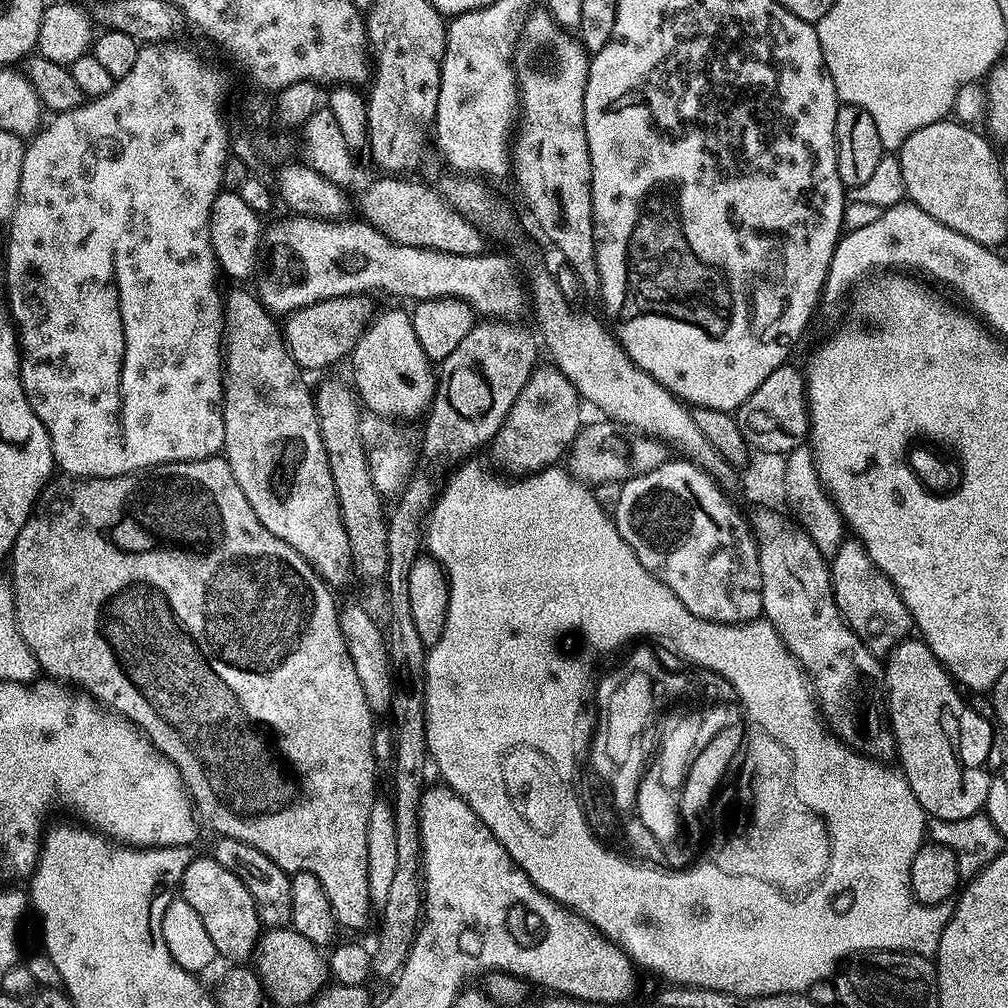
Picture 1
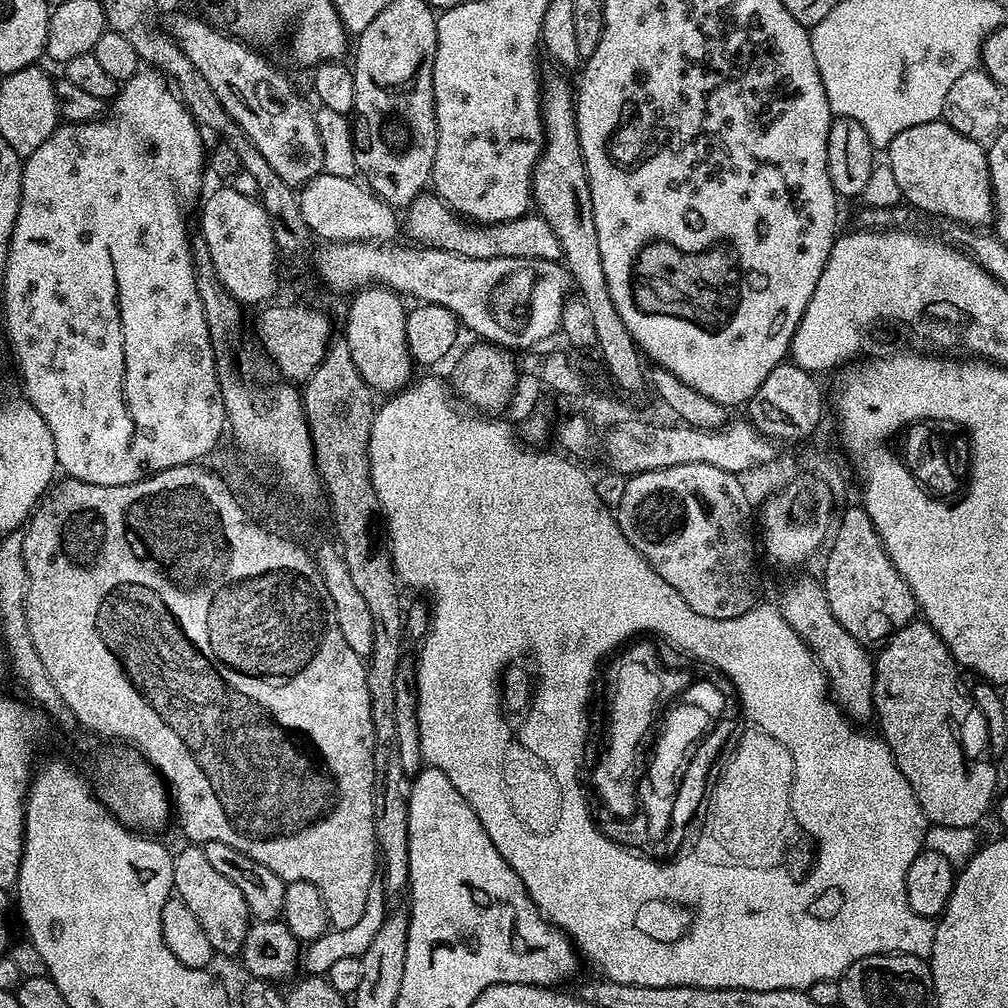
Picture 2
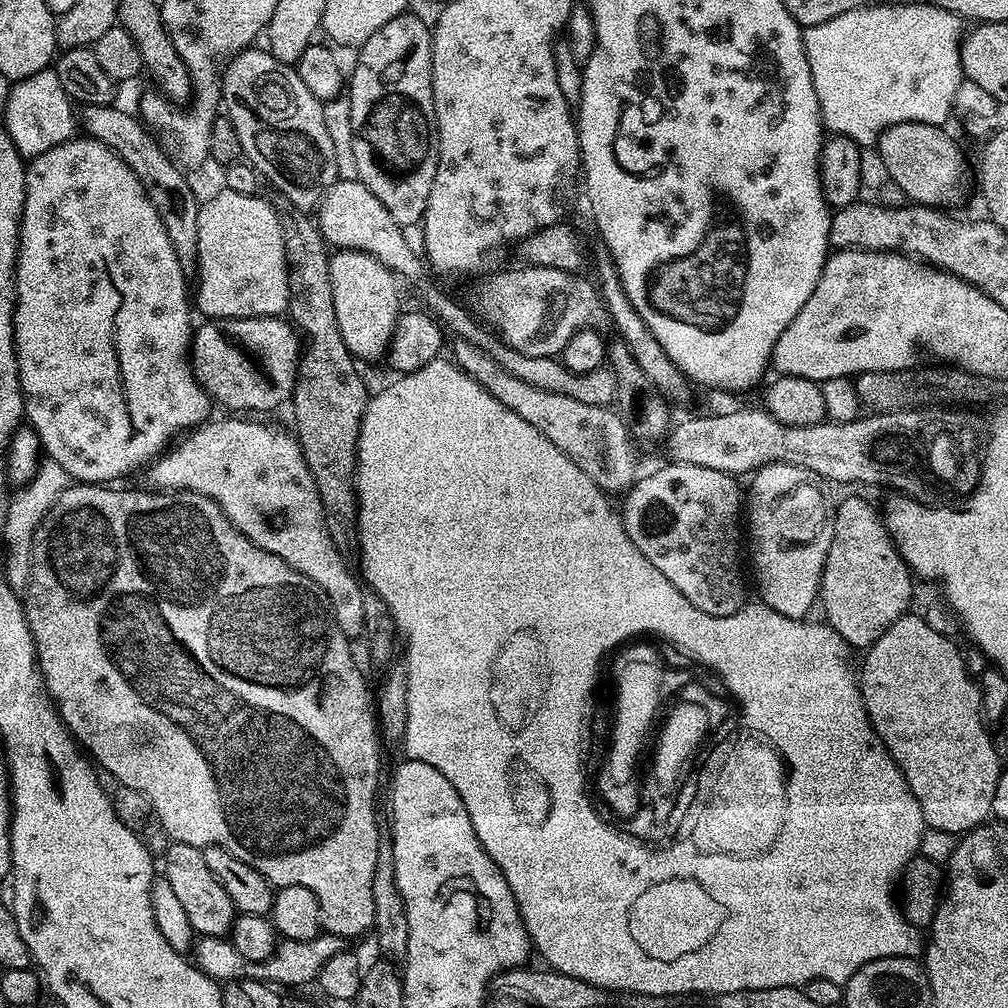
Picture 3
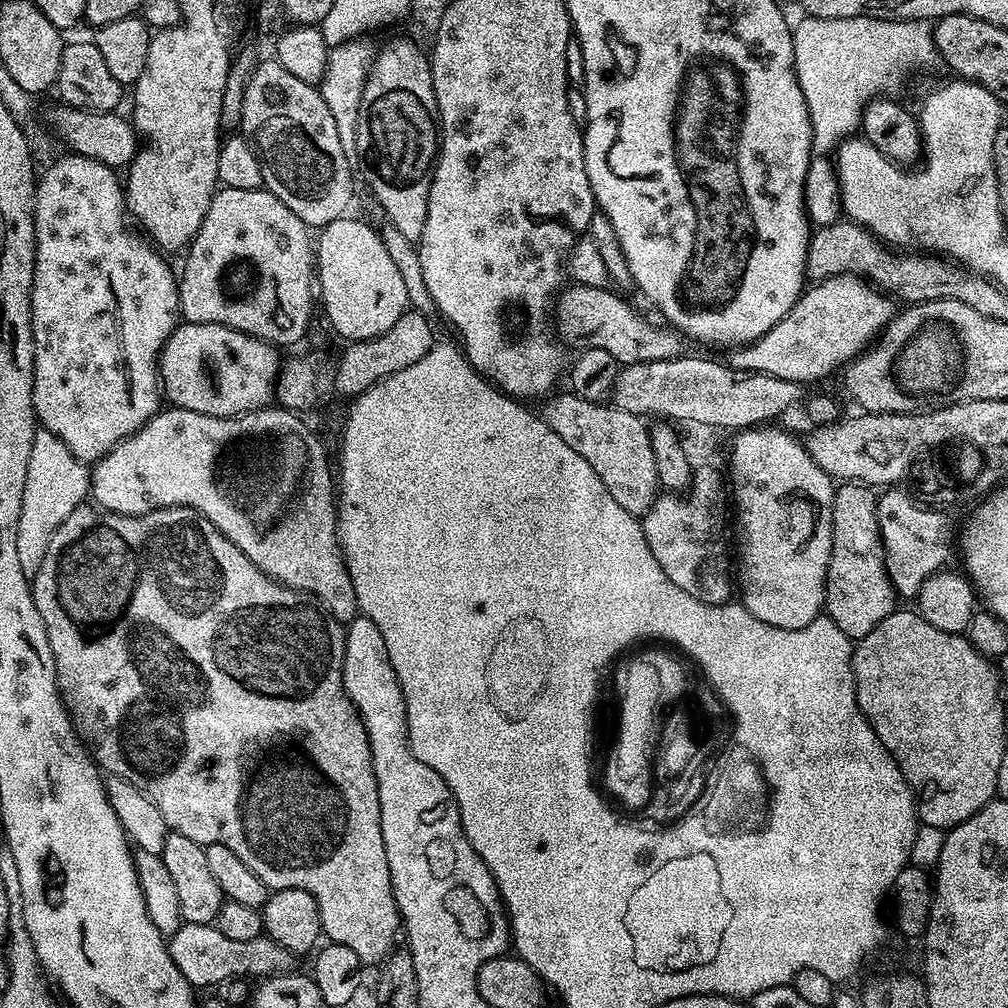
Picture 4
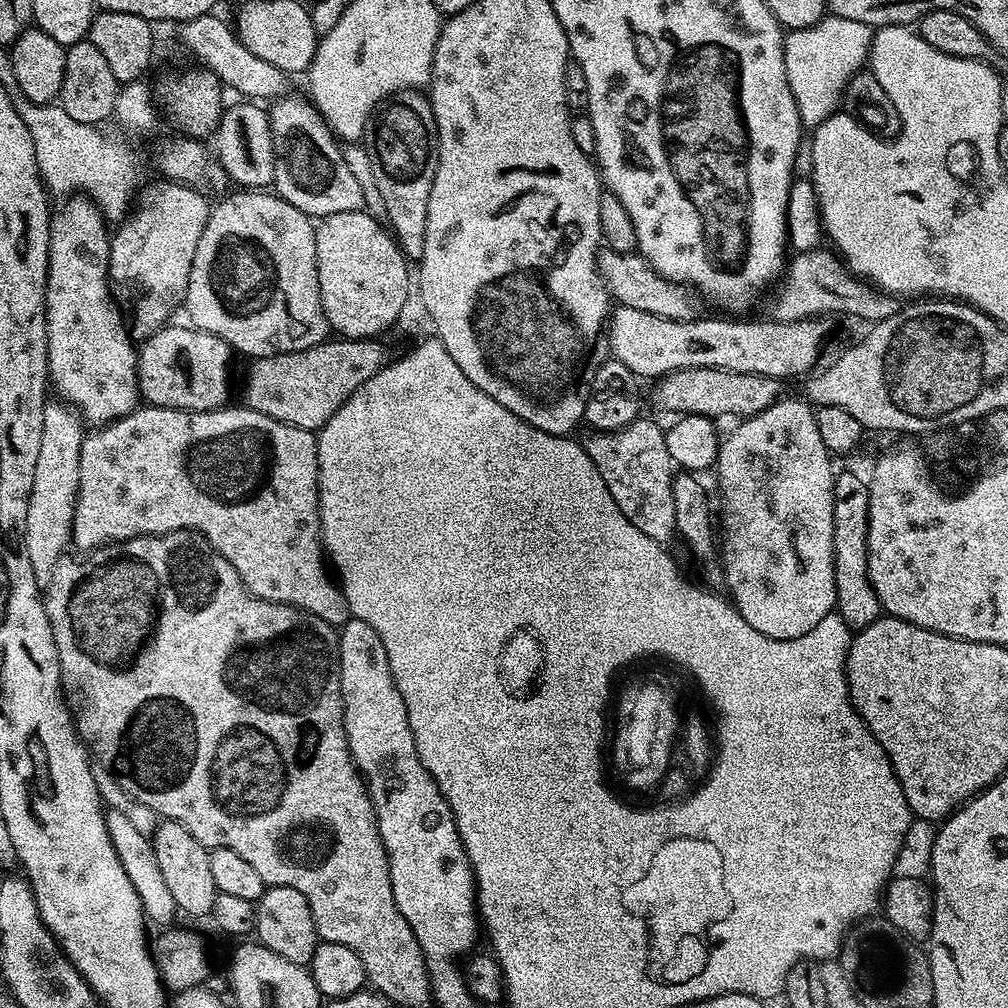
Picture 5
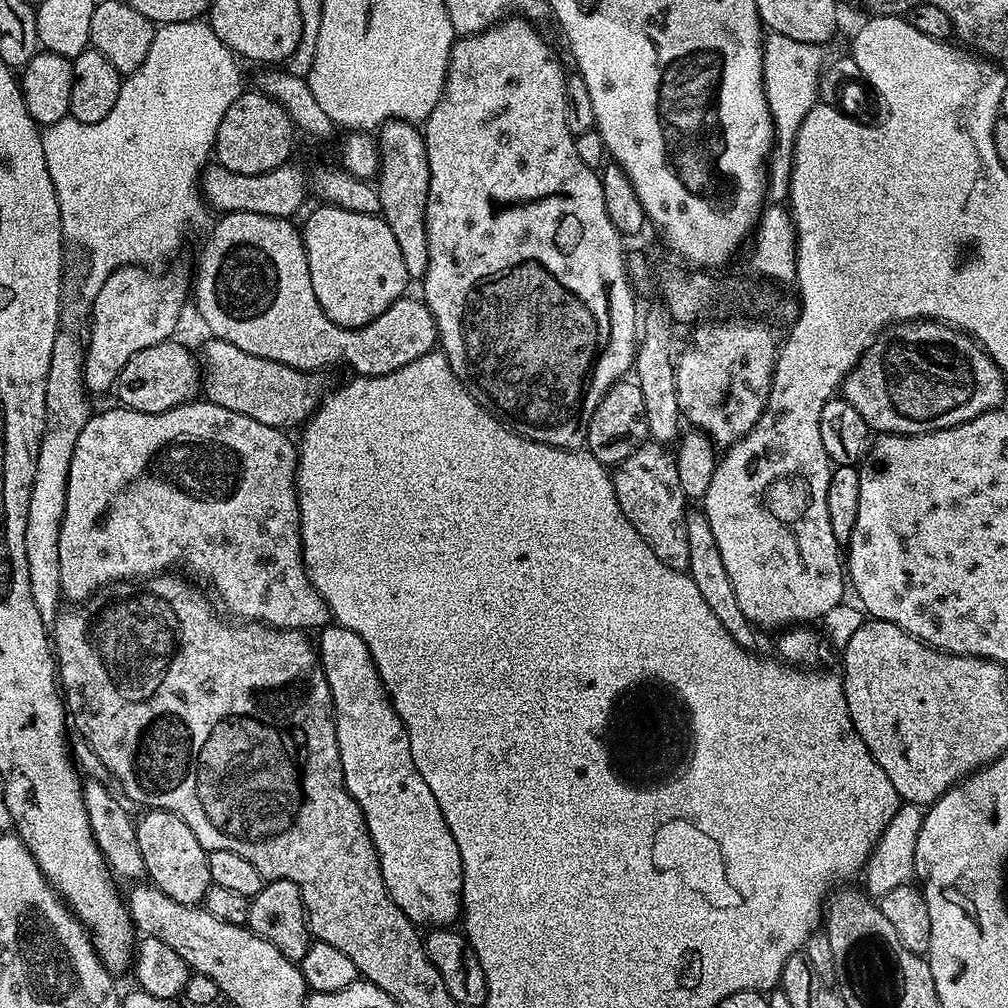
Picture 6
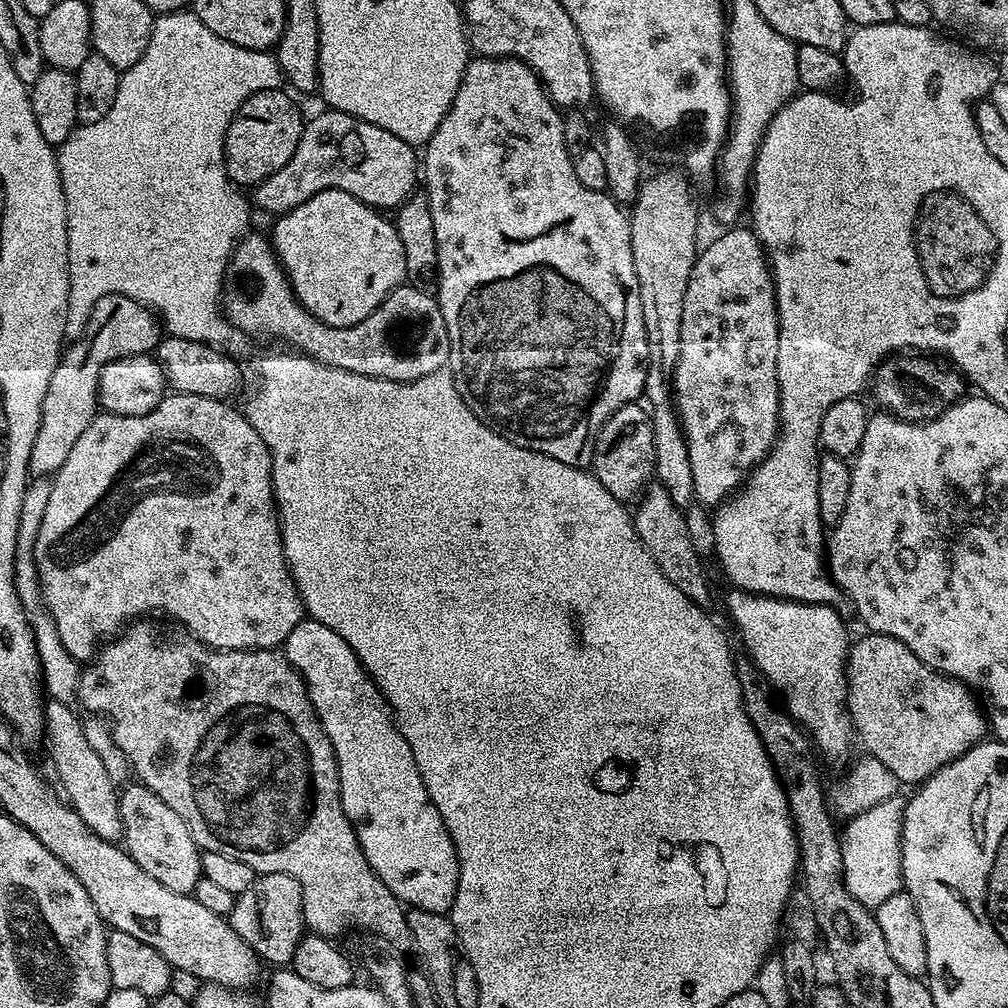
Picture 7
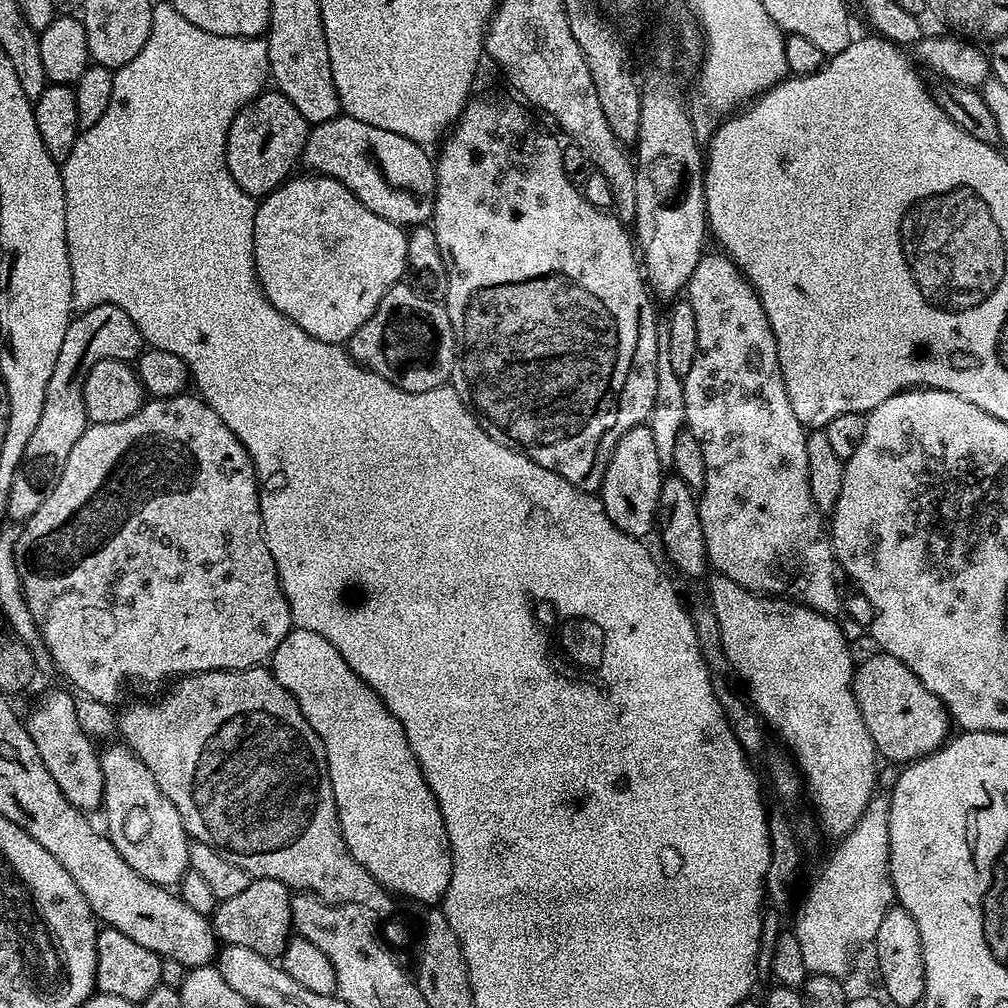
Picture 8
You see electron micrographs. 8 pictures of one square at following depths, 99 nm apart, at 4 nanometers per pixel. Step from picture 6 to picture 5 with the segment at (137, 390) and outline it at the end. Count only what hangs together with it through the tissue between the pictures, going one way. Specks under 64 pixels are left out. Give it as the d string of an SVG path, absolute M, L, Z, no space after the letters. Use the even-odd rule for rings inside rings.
M165 326L158 329L153 336L147 337L139 345L136 358L136 377L140 383L140 395L145 405L154 408L177 408L187 412L212 412L223 408L228 400L228 343L209 332L198 328L172 328Z

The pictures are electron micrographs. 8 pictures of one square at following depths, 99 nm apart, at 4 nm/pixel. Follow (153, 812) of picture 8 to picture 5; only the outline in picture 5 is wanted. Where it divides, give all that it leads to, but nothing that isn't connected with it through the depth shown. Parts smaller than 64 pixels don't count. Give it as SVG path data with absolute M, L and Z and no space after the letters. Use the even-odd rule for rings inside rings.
M161 819L156 832L151 836L155 857L158 858L159 869L163 879L174 896L174 902L181 913L189 912L192 916L207 917L214 906L217 890L214 878L210 875L209 849L205 848L182 822Z

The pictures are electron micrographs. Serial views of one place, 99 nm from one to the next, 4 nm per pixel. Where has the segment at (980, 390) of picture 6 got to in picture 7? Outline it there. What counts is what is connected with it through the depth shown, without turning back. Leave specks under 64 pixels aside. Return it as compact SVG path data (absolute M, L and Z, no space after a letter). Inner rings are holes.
M928 354L889 355L876 367L876 375L870 381L870 393L884 407L881 409L911 424L923 424L926 420L938 418L965 395L964 388L966 381L955 367Z

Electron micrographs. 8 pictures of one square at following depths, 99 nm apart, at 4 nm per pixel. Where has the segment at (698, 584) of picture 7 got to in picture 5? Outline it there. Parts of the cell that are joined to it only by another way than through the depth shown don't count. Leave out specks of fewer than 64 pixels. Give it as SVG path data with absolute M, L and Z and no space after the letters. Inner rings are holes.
M638 418L627 428L616 432L596 430L591 435L589 440L583 441L584 448L594 466L598 466L598 474L602 474L602 482L606 482L610 498L618 502L618 510L622 510L622 514L626 514L626 518L646 534L646 538L654 538L654 542L667 545L668 539L677 535L677 530L672 493L674 465L670 450L666 450L664 428L652 420Z

